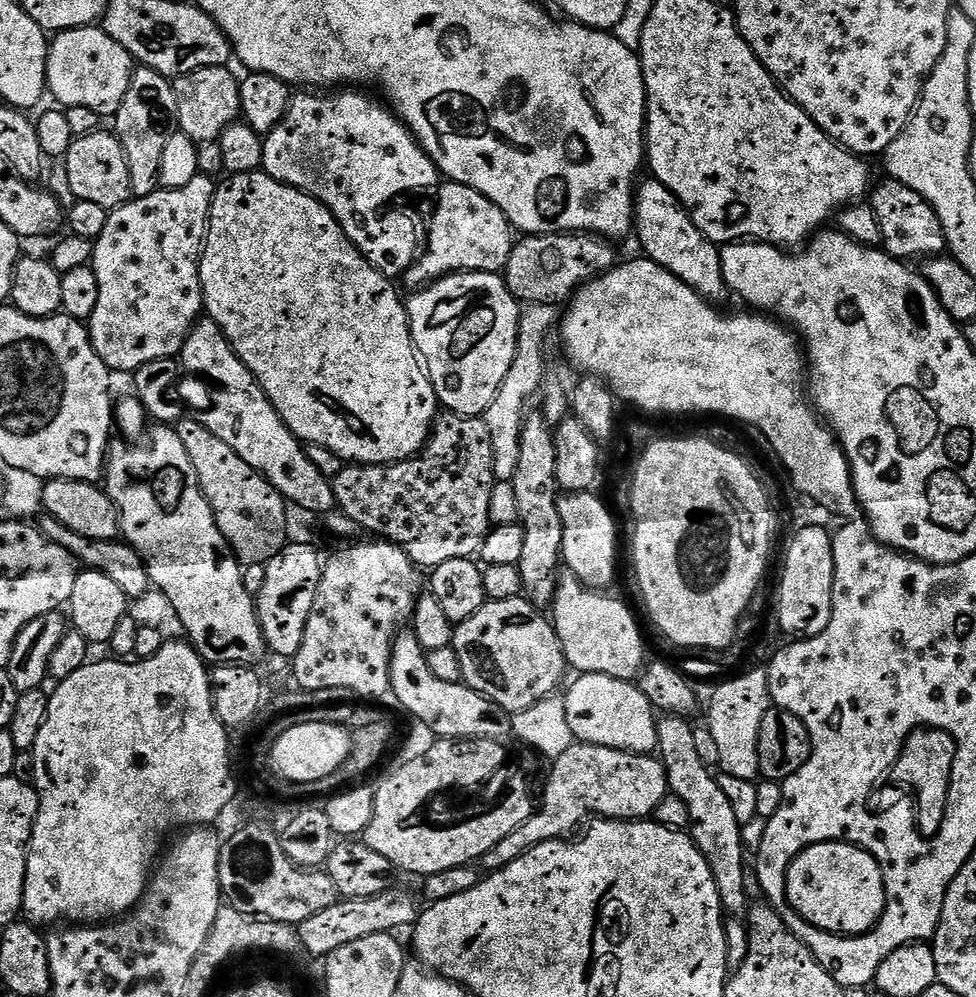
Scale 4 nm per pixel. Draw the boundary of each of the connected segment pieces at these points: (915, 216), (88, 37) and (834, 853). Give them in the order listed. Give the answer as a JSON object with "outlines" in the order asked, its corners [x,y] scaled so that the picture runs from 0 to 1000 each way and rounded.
{"outlines":[[[[906,179],[891,193],[891,208],[900,219],[900,227],[904,227],[904,249],[911,257],[920,261],[933,262],[933,257],[954,259],[964,256],[970,250],[971,244],[965,231],[965,223],[956,211],[955,205],[945,199],[932,187],[913,179]]],[[[106,27],[69,28],[67,32],[56,33],[49,46],[49,86],[48,91],[67,109],[87,108],[96,110],[105,118],[118,117],[121,106],[125,106],[125,98],[129,98],[129,90],[133,86],[133,78],[137,71],[135,56],[124,44],[117,42],[107,33]]],[[[852,839],[852,843],[832,843],[832,847],[824,847],[824,851],[807,863],[807,871],[803,871],[803,887],[799,887],[799,903],[790,908],[798,919],[807,915],[806,930],[824,927],[824,931],[844,935],[844,939],[852,939],[852,943],[885,943],[885,939],[893,939],[893,935],[906,927],[906,919],[910,919],[910,899],[914,899],[914,895],[910,895],[906,863],[902,863],[893,851],[877,847],[877,843]]]]}

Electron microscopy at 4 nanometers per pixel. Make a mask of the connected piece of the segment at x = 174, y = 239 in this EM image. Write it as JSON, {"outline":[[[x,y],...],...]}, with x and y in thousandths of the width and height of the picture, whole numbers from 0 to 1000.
{"outline":[[[206,175],[199,179],[199,183],[195,183],[195,187],[170,189],[153,197],[141,197],[132,201],[124,209],[112,212],[109,231],[105,231],[102,238],[96,242],[97,249],[92,262],[92,268],[100,275],[100,307],[96,307],[96,315],[92,322],[92,336],[100,359],[105,359],[107,366],[116,374],[137,375],[142,369],[150,367],[150,363],[183,358],[195,331],[206,318],[209,307],[209,292],[205,289],[205,255],[209,248],[209,239],[213,235],[213,216],[221,190],[222,186],[219,184],[218,178]]]}

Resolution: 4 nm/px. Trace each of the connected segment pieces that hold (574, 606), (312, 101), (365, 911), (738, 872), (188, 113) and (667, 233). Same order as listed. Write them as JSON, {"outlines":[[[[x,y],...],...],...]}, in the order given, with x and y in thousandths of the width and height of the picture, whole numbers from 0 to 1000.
{"outlines":[[[[578,576],[570,587],[564,618],[583,671],[590,676],[621,676],[625,680],[651,683],[661,669],[660,638],[652,618],[622,593],[600,590],[591,578]]],[[[324,90],[304,91],[299,97],[299,101],[293,110],[293,114],[289,118],[289,122],[285,122],[285,126],[281,126],[281,130],[270,137],[270,166],[268,171],[277,179],[281,179],[290,185],[295,185],[298,189],[305,190],[306,193],[313,193],[315,197],[321,197],[327,205],[334,206],[342,215],[344,222],[348,224],[349,231],[356,235],[357,242],[360,243],[372,257],[377,258],[379,267],[386,269],[393,277],[399,279],[410,279],[417,273],[419,267],[426,264],[428,258],[431,256],[432,229],[431,226],[429,229],[416,214],[397,213],[393,208],[395,208],[405,197],[410,197],[413,193],[430,193],[433,189],[443,188],[443,190],[446,190],[448,186],[452,184],[453,178],[447,163],[436,155],[433,146],[428,143],[419,128],[414,125],[413,120],[411,120],[405,112],[394,107],[388,99],[386,99],[387,101],[380,100],[375,93],[369,91],[373,90],[340,90],[335,94],[329,94]]],[[[400,889],[391,897],[380,899],[378,902],[347,903],[342,909],[322,917],[321,921],[316,921],[307,927],[304,934],[315,958],[331,962],[367,941],[379,940],[385,936],[401,936],[414,929],[421,930],[429,920],[430,909],[427,909],[420,894],[406,890]]],[[[681,717],[672,727],[672,754],[682,772],[688,797],[699,800],[699,804],[703,804],[703,812],[707,812],[704,834],[715,849],[719,861],[723,861],[723,869],[727,869],[727,877],[732,877],[732,889],[736,889],[739,912],[747,920],[762,921],[765,920],[768,910],[761,876],[764,864],[763,831],[756,824],[755,817],[752,816],[744,796],[740,794],[731,771],[721,766],[719,760],[715,760],[709,732],[710,727],[704,721],[694,717]]],[[[204,68],[190,76],[179,77],[180,123],[183,131],[190,132],[201,145],[224,140],[232,126],[243,123],[246,114],[246,80],[240,73],[228,68]]],[[[671,179],[657,184],[650,193],[650,237],[660,248],[659,256],[674,267],[686,271],[691,279],[703,283],[719,300],[739,303],[748,297],[746,284],[742,282],[742,272],[738,262],[738,249],[707,219],[704,209],[697,200],[678,183]]]]}

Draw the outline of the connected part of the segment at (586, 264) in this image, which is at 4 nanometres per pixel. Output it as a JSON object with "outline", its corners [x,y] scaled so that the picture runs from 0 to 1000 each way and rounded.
{"outline":[[[564,233],[559,237],[538,236],[526,244],[525,254],[514,276],[526,297],[537,305],[573,306],[603,281],[631,268],[633,258],[627,245],[630,244],[626,240],[597,233]]]}

